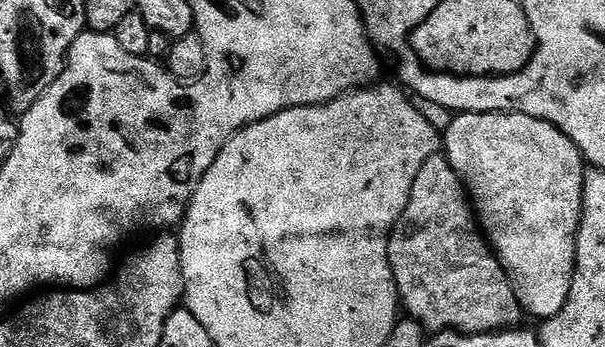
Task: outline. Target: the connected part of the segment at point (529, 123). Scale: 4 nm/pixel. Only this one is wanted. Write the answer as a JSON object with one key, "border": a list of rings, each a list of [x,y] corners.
{"border":[[[458,113],[453,116],[454,119],[444,127],[444,154],[446,160],[452,165],[452,169],[462,179],[463,185],[466,186],[467,196],[474,208],[475,216],[478,220],[478,226],[483,235],[486,236],[486,242],[490,244],[491,251],[500,261],[516,297],[520,301],[523,312],[527,316],[535,315],[538,321],[545,321],[556,317],[560,309],[570,296],[570,286],[574,276],[574,262],[576,261],[576,245],[578,244],[578,226],[582,223],[582,190],[586,180],[586,171],[584,170],[584,160],[578,146],[568,138],[560,129],[553,127],[548,121],[540,121],[536,117],[527,115],[516,115],[513,113]]]}

